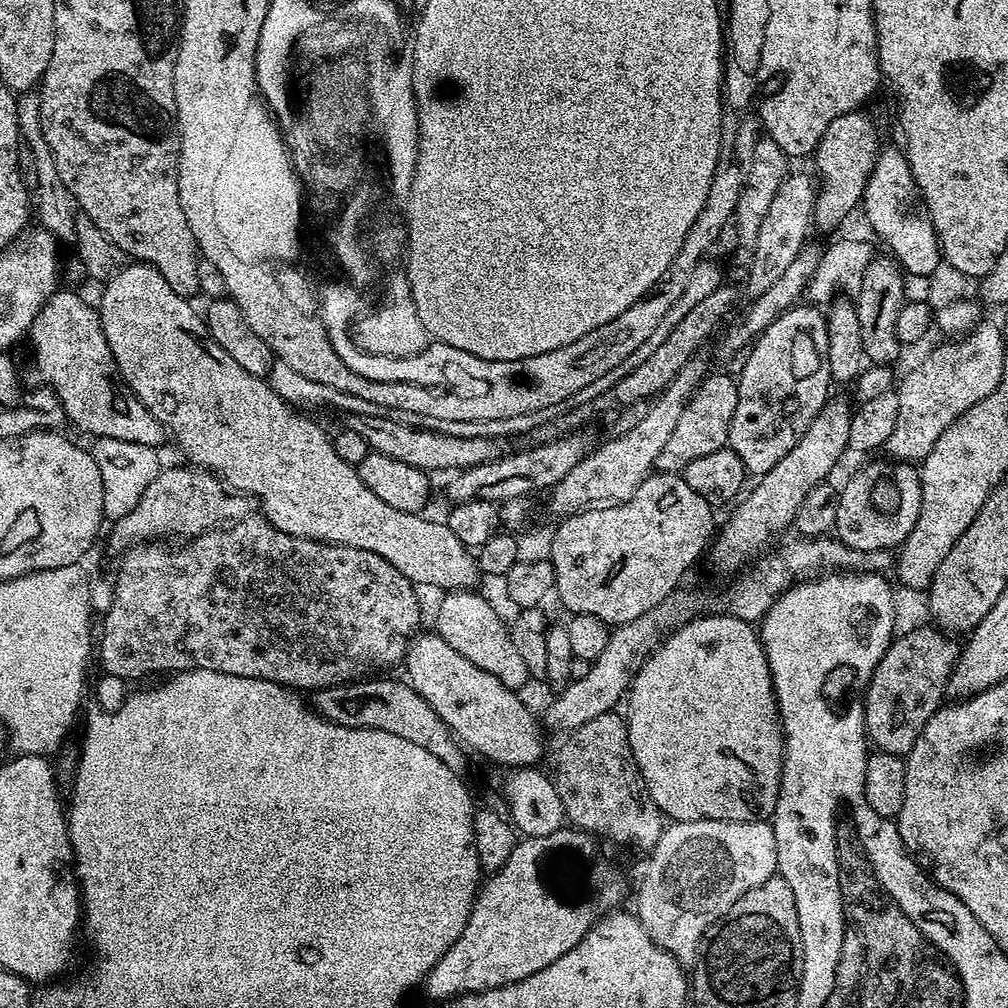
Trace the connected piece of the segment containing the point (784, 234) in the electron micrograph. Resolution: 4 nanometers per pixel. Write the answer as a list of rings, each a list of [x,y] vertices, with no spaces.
[[[792,170],[778,186],[777,192],[769,197],[766,212],[758,228],[757,244],[746,268],[749,297],[761,296],[768,290],[806,247],[807,240],[804,239],[808,236],[808,227],[811,229],[814,224],[817,191],[818,184],[812,181],[810,173]]]

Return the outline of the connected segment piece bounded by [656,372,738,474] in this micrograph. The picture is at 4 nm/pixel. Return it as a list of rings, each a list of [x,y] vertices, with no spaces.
[[[726,373],[709,374],[696,388],[695,394],[688,399],[688,405],[678,418],[678,426],[666,438],[666,446],[656,458],[656,468],[660,472],[679,473],[694,458],[702,458],[702,454],[712,454],[714,450],[725,447],[728,442],[730,422],[734,418],[734,410],[738,406],[737,381]]]

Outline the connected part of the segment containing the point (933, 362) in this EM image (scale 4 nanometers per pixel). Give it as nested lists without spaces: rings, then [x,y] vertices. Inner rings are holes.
[[[980,322],[976,324],[971,331],[967,334],[961,335],[959,338],[952,340],[953,344],[940,344],[933,350],[929,356],[924,356],[920,360],[920,364],[916,364],[904,377],[902,375],[898,380],[898,391],[900,397],[898,398],[898,426],[894,426],[894,432],[890,434],[886,443],[886,452],[889,452],[889,457],[895,458],[900,462],[919,462],[926,458],[926,454],[930,454],[930,450],[934,446],[934,442],[938,442],[938,438],[942,434],[942,430],[946,430],[946,426],[950,426],[961,414],[966,410],[970,410],[970,406],[974,406],[974,402],[982,402],[982,398],[986,398],[992,393],[995,388],[1000,385],[1002,379],[1002,366],[1006,362],[1006,356],[1004,356],[1004,336],[1000,333],[1000,328],[996,324],[986,324],[986,322]]]

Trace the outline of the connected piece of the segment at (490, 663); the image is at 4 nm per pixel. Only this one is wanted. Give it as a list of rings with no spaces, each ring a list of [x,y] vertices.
[[[462,587],[445,591],[441,596],[444,597],[436,608],[436,635],[450,642],[450,646],[470,658],[470,662],[494,674],[494,678],[498,678],[502,686],[520,690],[520,687],[530,680],[530,673],[526,662],[522,662],[522,657],[514,646],[509,625],[496,613],[495,606],[486,597],[479,596],[476,590]]]

